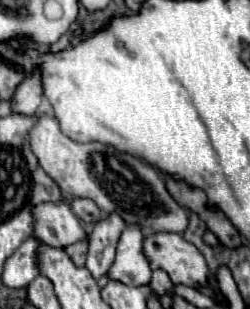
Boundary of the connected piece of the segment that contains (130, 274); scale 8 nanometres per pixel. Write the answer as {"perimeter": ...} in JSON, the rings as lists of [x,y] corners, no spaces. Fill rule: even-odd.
{"perimeter":[[[129,226],[123,230],[117,244],[115,262],[107,272],[109,280],[119,280],[129,286],[147,284],[151,280],[149,262],[141,252],[141,240],[143,240],[143,234],[137,226]]]}

